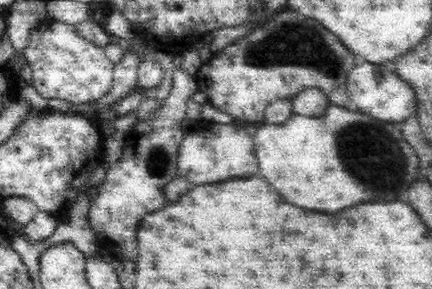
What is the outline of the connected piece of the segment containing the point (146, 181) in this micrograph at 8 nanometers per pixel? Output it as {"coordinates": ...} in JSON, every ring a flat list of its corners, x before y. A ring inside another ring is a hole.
{"coordinates":[[175,67,172,79,172,90,163,107,127,133,121,156,106,171,105,180,97,186,97,195,90,201,87,219,91,232,113,239,117,251,125,259,135,259,139,255,138,231,144,215,165,205,163,189,175,178,175,153,179,139,184,135,184,128,180,124,185,119,186,103,198,92,195,75]]}

